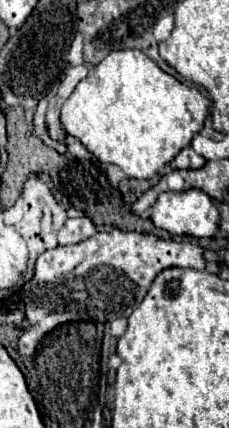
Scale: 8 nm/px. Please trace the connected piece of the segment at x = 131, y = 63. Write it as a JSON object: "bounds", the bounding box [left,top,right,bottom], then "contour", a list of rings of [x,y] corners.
{"bounds":[60,49,211,179],"contour":[[[143,49],[129,51],[113,51],[99,65],[95,65],[85,79],[79,81],[75,91],[63,103],[60,121],[67,132],[65,144],[78,158],[78,141],[89,153],[93,153],[101,163],[117,165],[127,177],[133,179],[149,179],[155,173],[161,173],[173,157],[191,145],[191,139],[201,131],[210,111],[211,95],[205,87],[185,81],[177,71],[165,73],[157,67],[157,63]]]}

